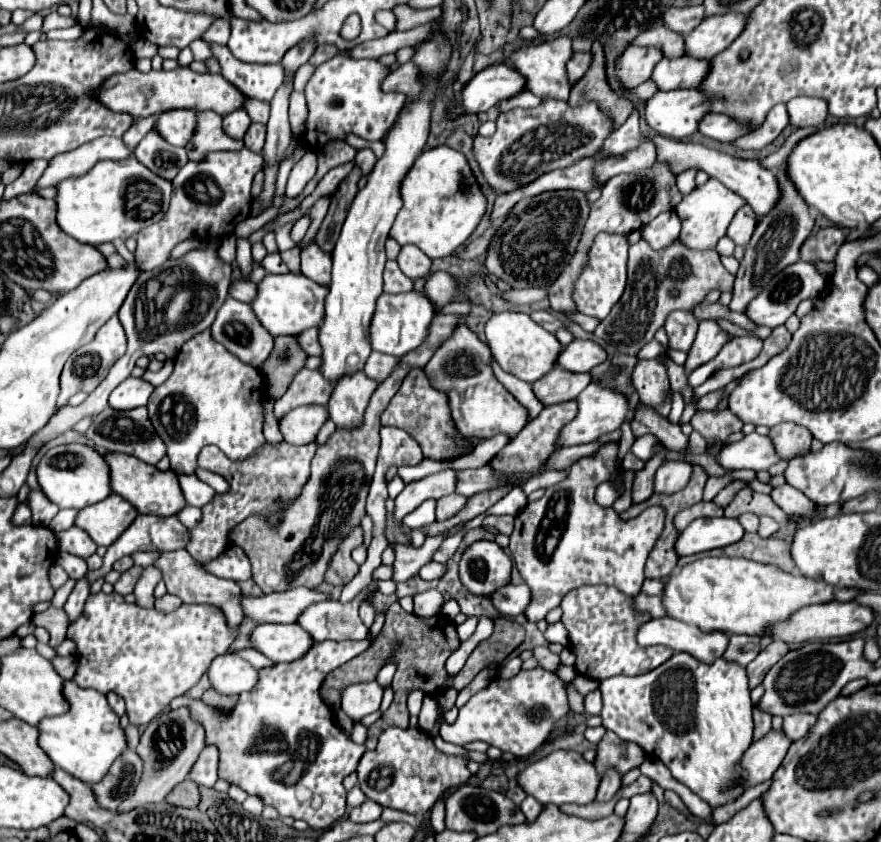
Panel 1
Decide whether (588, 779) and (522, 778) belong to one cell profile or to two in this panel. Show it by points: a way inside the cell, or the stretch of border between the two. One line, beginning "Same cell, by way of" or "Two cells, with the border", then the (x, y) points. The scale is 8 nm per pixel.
Same cell, by way of (555, 775)

